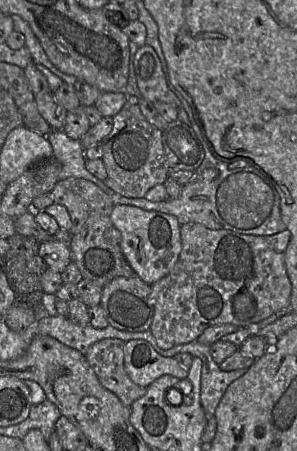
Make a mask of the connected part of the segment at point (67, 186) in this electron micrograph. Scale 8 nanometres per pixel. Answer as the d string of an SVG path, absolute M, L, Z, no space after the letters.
M77 177L57 181L51 191L55 204L64 206L71 218L71 235L78 233L94 215L109 216L114 204L95 183Z

